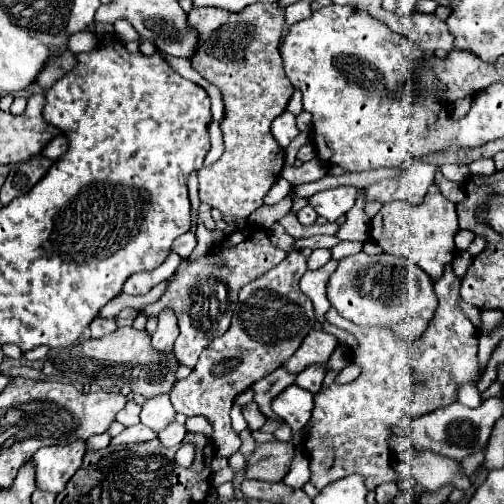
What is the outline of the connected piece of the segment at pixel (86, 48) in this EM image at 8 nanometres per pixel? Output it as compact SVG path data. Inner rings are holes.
M79 33L79 35L71 37L69 47L73 53L89 53L99 47L99 39L95 39L95 35L91 35L91 33Z

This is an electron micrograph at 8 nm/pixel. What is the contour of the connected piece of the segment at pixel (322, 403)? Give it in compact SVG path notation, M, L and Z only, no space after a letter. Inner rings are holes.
M445 265L443 277L433 283L437 295L435 317L429 321L423 335L407 347L403 347L403 339L387 325L365 327L341 317L333 307L327 311L325 319L331 325L357 339L352 361L361 367L362 373L353 383L339 385L334 382L325 389L325 393L315 395L315 409L311 417L313 425L303 439L303 445L309 453L311 481L317 489L351 473L361 473L369 491L383 481L395 481L395 473L389 463L391 451L387 447L391 427L405 417L421 417L437 407L453 403L461 383L479 379L479 333L455 305L459 299L459 287L461 281L455 277L451 265ZM409 369L413 373L409 373Z

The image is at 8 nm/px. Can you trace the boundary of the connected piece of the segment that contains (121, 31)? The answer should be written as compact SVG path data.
M119 19L119 21L115 21L113 25L115 25L115 33L119 35L119 39L121 39L123 43L129 43L129 41L139 41L139 43L141 43L141 35L131 27L131 23Z

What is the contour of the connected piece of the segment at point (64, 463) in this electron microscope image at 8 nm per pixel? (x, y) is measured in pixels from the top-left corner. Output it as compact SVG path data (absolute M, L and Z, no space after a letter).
M77 439L67 445L43 447L33 455L37 487L61 493L73 473L81 467L85 455L85 441Z

